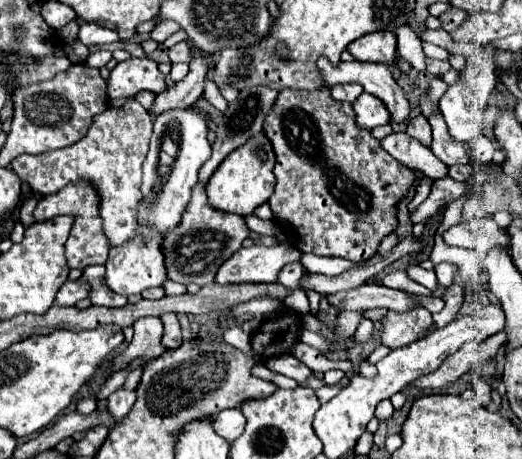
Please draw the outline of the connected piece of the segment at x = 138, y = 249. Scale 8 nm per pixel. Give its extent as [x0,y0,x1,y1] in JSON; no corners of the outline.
[105,106,211,296]

